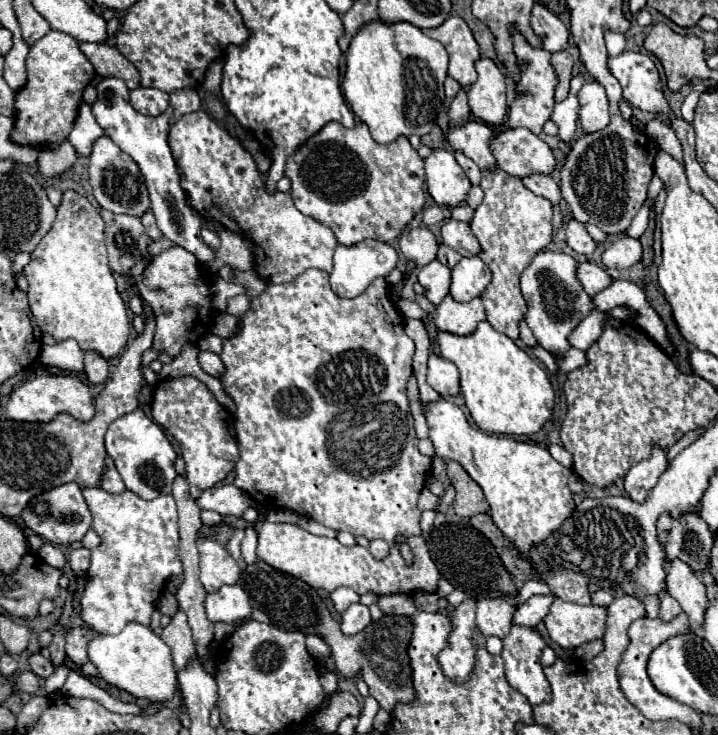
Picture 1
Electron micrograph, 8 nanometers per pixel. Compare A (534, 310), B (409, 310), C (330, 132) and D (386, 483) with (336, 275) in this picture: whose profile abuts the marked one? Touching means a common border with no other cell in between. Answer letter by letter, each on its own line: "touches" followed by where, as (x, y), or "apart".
A: apart
B: apart
C: touches (363, 240)
D: touches (356, 295)

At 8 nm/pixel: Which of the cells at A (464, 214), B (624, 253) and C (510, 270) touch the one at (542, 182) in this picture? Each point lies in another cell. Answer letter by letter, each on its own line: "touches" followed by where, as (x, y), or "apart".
A: apart
B: apart
C: touches (535, 194)

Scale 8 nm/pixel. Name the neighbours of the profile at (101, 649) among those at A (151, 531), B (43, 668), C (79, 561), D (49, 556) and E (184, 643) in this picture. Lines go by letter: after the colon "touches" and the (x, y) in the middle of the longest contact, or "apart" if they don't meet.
A: touches (124, 627)
B: apart
C: apart
D: apart
E: touches (170, 651)

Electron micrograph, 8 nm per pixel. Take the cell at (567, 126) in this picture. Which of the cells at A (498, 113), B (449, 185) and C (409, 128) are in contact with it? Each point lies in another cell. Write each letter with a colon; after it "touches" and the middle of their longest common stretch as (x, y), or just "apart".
A: apart
B: apart
C: apart

